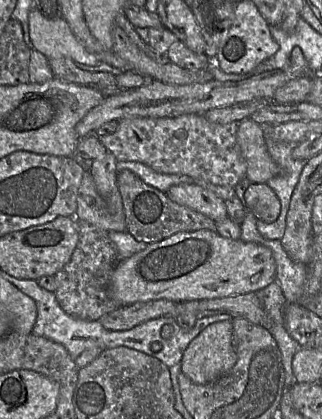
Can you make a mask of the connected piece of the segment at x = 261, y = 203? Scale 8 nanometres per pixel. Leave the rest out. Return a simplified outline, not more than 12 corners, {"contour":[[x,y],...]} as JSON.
{"contour":[[249,182],[247,210],[271,223],[280,214],[280,200],[267,183]]}

